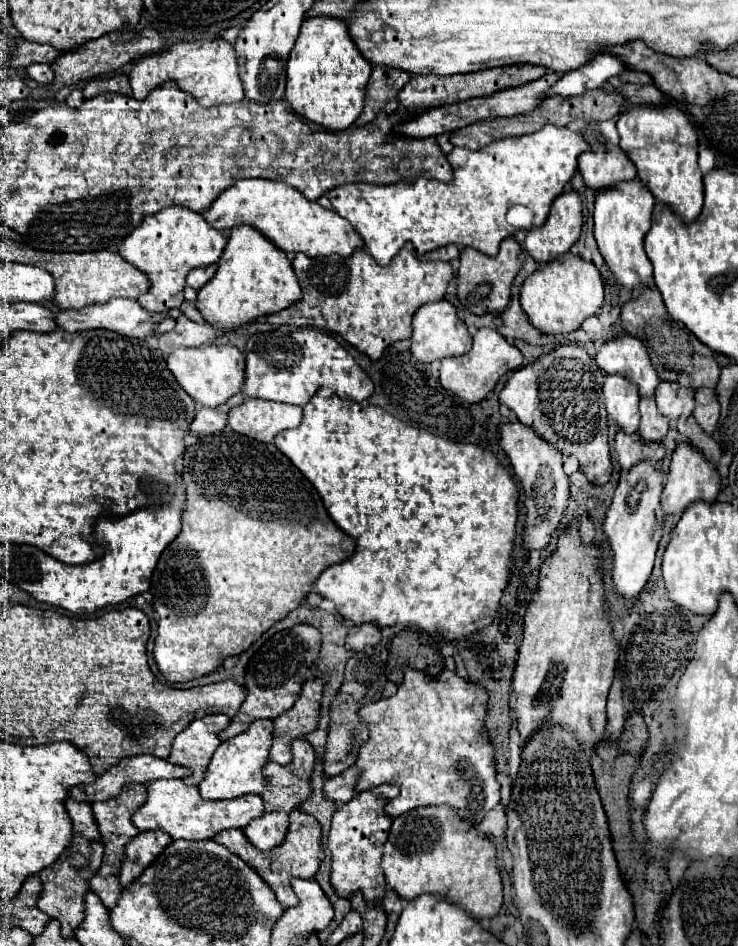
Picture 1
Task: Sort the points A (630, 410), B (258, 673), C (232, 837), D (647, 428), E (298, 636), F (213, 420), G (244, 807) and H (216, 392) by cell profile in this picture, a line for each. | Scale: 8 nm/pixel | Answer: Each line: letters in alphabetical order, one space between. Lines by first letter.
A
B E
C
D
F
G
H

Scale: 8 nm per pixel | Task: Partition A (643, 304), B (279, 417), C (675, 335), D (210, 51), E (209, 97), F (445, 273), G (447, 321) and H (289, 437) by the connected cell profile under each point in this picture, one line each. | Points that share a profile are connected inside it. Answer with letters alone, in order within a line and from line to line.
A C
B
D E
F
G
H

